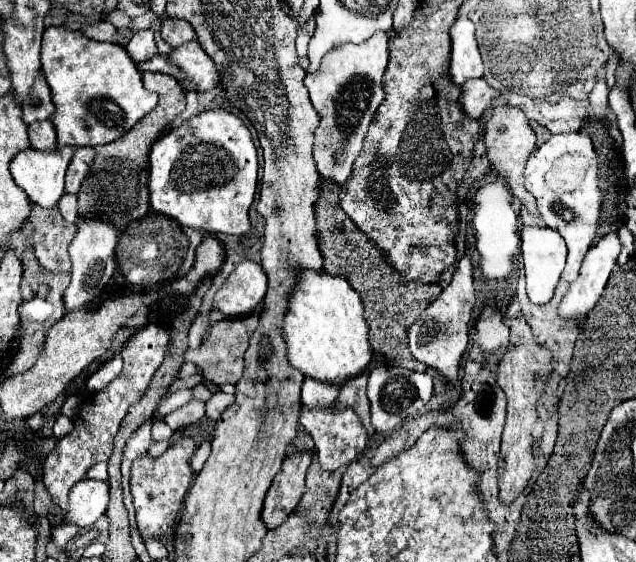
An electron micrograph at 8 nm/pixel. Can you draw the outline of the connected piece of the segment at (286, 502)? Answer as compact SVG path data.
M298 452L284 460L280 472L264 498L262 522L268 530L278 528L298 506L304 494L304 478L312 462L312 452Z

